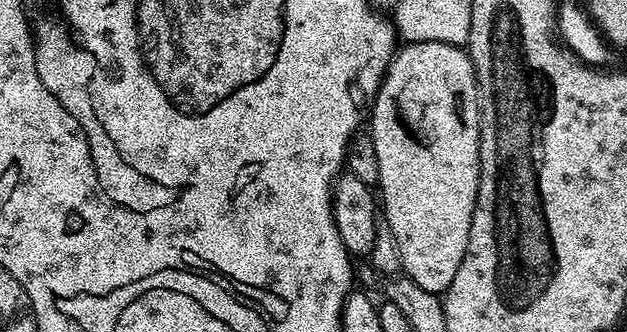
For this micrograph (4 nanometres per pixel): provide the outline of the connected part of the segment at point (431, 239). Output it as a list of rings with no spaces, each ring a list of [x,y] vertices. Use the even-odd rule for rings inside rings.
[[[419,40],[406,43],[405,46],[406,48],[402,52],[400,49],[389,61],[389,67],[371,100],[371,108],[373,104],[371,135],[375,154],[379,158],[379,178],[381,179],[379,196],[383,201],[383,220],[388,224],[393,240],[397,243],[404,275],[417,283],[423,290],[444,294],[451,286],[451,282],[455,282],[455,274],[459,274],[459,266],[467,254],[469,235],[471,234],[471,218],[477,201],[477,183],[481,177],[481,101],[477,86],[477,72],[473,69],[473,62],[469,58],[468,51],[456,44]]]

